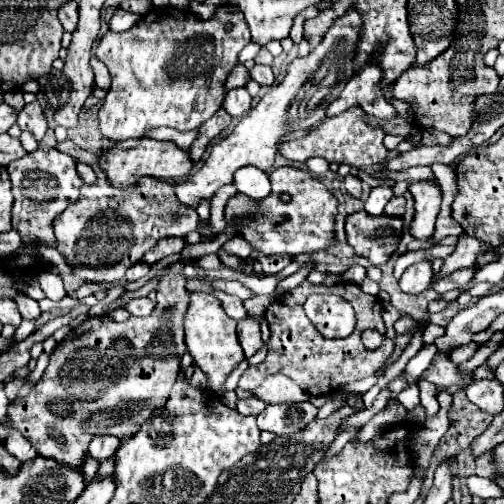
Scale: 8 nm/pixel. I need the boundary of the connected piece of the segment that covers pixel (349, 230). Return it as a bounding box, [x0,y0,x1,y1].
[346,211,402,265]

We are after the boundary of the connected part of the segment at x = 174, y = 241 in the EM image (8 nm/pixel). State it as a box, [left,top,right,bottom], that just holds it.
[152,237,184,259]

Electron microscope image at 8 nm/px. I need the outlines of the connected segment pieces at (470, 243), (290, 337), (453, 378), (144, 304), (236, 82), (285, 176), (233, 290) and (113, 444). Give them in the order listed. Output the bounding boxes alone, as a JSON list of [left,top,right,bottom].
[[430,233,490,287],[238,281,394,397],[422,351,472,387],[124,297,154,315],[226,65,250,91],[226,167,338,255],[210,279,254,299],[88,435,120,463]]

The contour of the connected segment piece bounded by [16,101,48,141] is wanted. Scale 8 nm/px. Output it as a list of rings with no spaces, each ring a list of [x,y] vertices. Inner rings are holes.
[[[34,101],[34,103],[26,105],[26,107],[22,109],[22,113],[18,115],[16,125],[18,125],[22,131],[30,131],[38,141],[42,141],[48,125],[46,125],[46,117],[44,117],[44,113],[42,113],[40,103]]]

